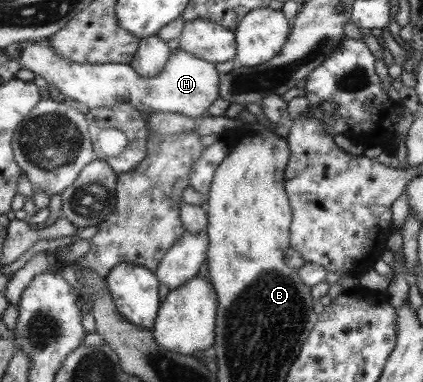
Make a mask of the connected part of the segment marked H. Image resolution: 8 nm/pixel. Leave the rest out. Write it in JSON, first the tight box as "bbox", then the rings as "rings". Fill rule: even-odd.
{"bbox":[19,42,220,120],"rings":[[[40,42],[37,46],[34,44],[24,44],[19,57],[21,68],[33,72],[34,76],[39,78],[43,84],[52,84],[58,89],[65,98],[68,97],[73,101],[85,104],[88,109],[109,109],[115,107],[119,103],[129,103],[131,107],[136,108],[144,116],[153,113],[177,113],[188,116],[195,120],[207,115],[208,109],[213,102],[220,98],[220,81],[219,72],[215,67],[215,63],[208,60],[196,58],[195,55],[188,54],[183,50],[177,49],[173,51],[167,65],[157,76],[143,78],[137,74],[135,68],[129,64],[107,63],[107,64],[80,64],[63,59],[61,55],[57,55],[51,46],[41,46]]]}

